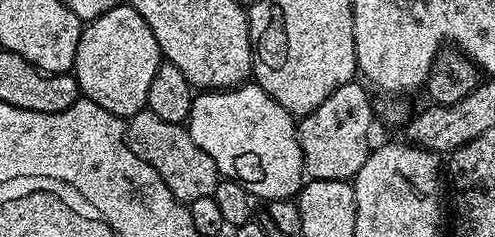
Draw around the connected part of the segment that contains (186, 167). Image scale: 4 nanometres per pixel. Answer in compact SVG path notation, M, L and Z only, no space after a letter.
M146 108L127 119L126 137L134 156L146 160L146 164L150 164L150 168L154 168L158 176L162 176L166 188L170 188L170 192L174 192L180 202L187 204L212 197L216 185L222 180L220 169L216 167L214 160L210 160L210 156L206 156L206 152L202 152L202 148L194 144L183 125L161 120Z

